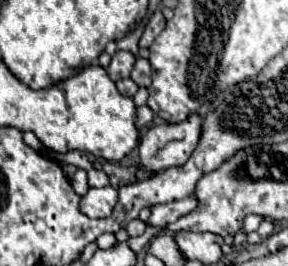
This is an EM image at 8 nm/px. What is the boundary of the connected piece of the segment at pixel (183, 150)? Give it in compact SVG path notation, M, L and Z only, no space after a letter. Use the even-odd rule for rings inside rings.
M190 115L186 121L176 123L176 125L152 125L140 137L140 143L138 143L140 163L136 169L136 179L144 181L162 169L182 167L188 161L188 157L192 155L192 151L196 149L196 143L200 141L200 123L202 123L200 115Z

